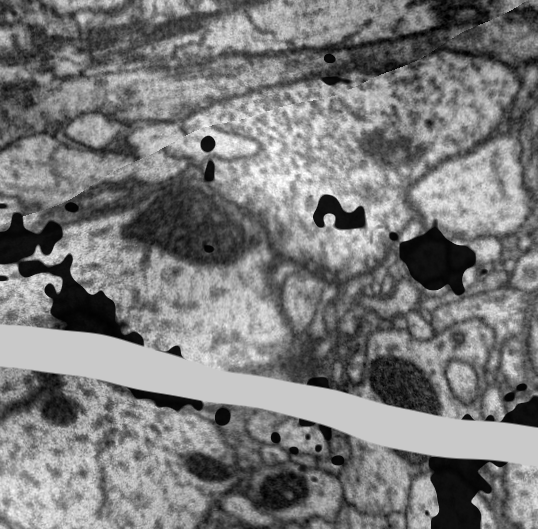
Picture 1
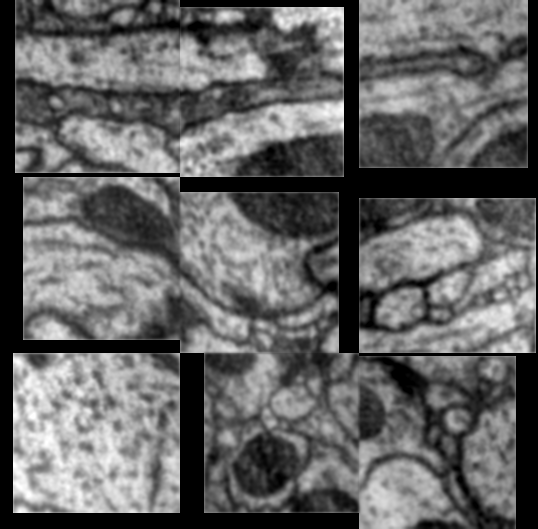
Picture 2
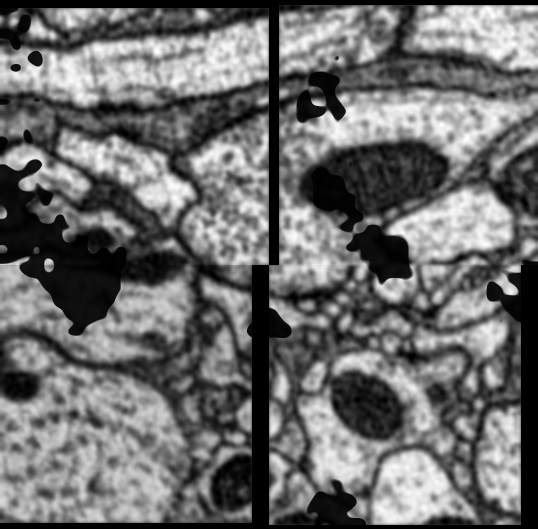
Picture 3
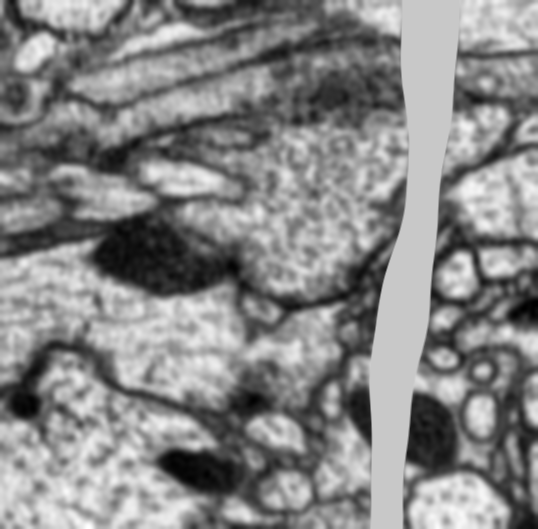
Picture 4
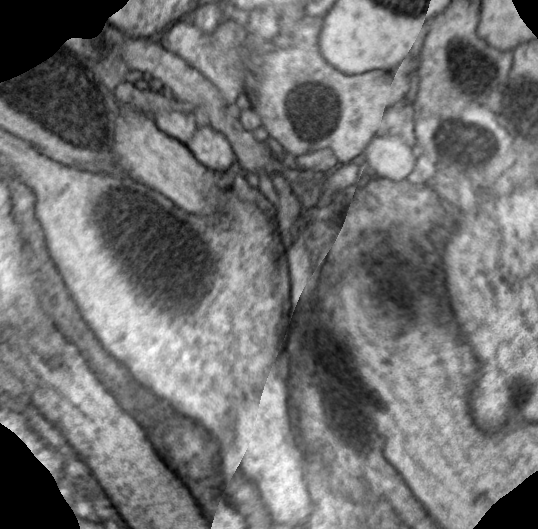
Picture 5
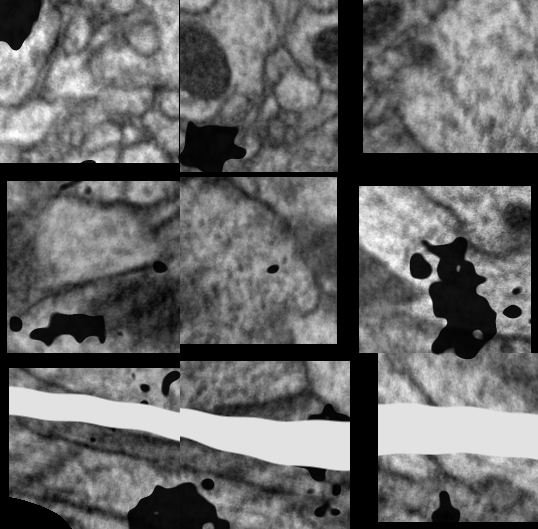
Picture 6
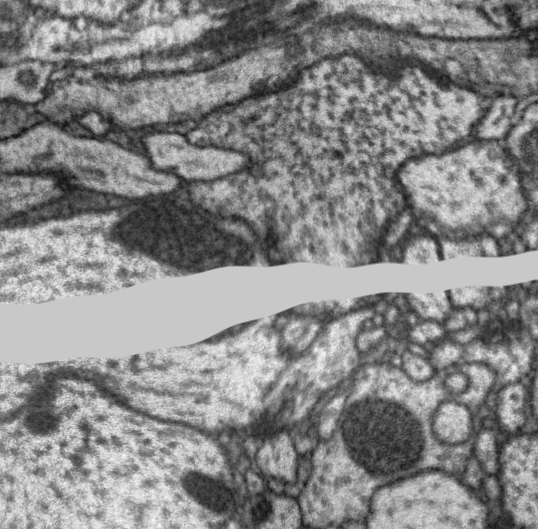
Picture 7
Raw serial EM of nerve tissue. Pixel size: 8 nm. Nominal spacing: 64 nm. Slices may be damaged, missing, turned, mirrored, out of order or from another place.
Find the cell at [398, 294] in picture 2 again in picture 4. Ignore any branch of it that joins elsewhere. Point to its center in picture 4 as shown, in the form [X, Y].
[456, 278]

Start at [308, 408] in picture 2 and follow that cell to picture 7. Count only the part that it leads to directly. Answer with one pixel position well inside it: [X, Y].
[275, 456]

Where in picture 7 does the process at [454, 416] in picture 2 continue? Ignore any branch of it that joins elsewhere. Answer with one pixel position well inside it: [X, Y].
[486, 449]

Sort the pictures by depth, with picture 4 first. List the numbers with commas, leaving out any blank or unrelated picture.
4, 7, 1, 6, 3, 5, 2

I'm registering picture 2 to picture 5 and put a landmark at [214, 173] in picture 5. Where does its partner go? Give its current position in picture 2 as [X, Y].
[381, 291]

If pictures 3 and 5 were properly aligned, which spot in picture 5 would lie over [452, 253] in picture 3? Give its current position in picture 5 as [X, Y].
[171, 143]

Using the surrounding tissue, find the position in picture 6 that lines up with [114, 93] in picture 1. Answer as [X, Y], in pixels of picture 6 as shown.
[345, 500]

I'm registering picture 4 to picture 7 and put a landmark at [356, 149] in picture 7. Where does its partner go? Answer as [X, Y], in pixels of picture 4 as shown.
[335, 186]

